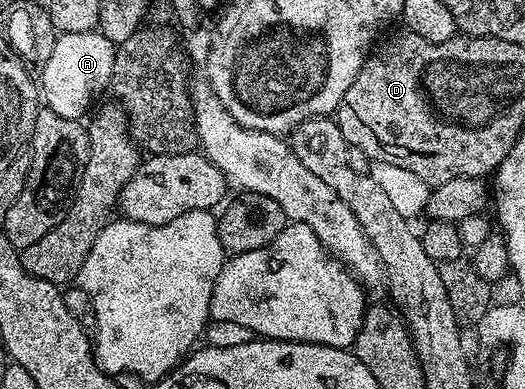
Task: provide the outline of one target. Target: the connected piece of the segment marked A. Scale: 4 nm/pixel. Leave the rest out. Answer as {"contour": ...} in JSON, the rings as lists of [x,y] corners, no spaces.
{"contour":[[[99,30],[61,33],[40,77],[40,96],[45,107],[65,120],[82,120],[95,107],[94,99],[110,87],[115,47]]]}

